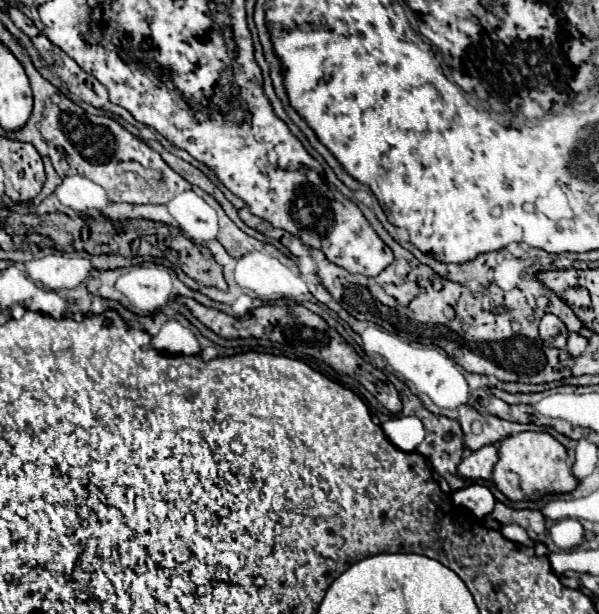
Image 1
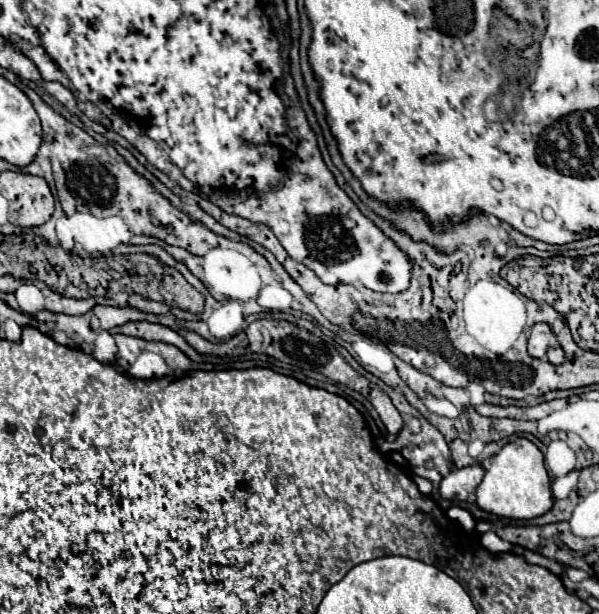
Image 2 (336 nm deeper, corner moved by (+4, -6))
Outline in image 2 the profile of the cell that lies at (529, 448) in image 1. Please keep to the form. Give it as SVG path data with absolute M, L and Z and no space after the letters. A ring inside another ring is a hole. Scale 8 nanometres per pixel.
M526 438L508 442L494 456L492 466L486 470L484 480L476 488L476 504L486 512L512 520L530 520L546 514L554 506L554 498L550 490L550 478L544 468L544 456L538 446Z

